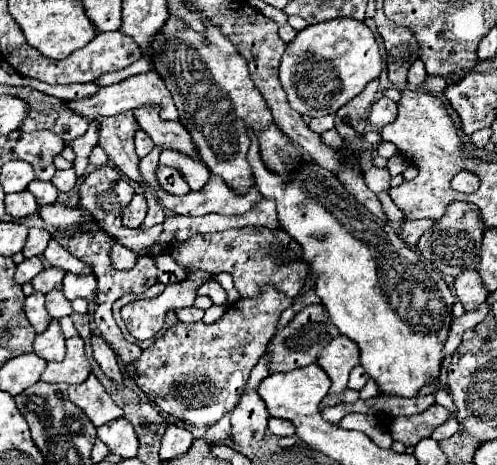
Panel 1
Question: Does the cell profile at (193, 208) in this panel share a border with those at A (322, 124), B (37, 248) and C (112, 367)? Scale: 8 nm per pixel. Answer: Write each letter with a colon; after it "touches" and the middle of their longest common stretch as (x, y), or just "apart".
A: apart
B: apart
C: apart

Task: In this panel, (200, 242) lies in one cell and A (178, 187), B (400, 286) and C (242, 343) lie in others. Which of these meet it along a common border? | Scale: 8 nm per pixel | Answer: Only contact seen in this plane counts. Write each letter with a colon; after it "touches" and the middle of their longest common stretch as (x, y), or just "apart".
A: apart
B: touches (300, 246)
C: touches (272, 286)

